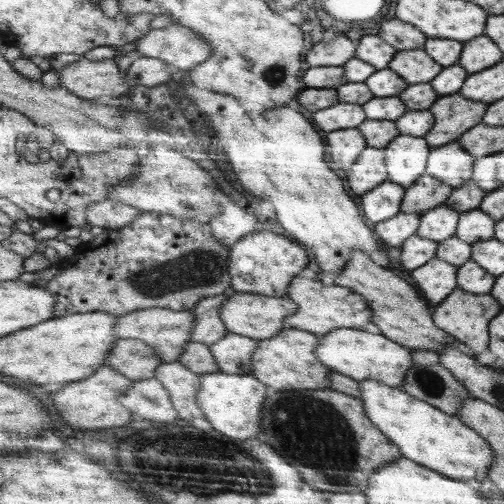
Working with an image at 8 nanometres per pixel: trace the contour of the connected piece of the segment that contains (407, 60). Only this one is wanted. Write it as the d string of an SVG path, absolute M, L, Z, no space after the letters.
M423 48L398 50L389 67L409 85L430 83L444 68Z

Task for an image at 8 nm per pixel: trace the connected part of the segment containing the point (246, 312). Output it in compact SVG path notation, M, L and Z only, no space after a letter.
M232 290L232 298L223 304L223 320L232 333L249 336L256 340L270 338L284 330L285 320L299 311L295 301L284 297L269 297L256 293Z

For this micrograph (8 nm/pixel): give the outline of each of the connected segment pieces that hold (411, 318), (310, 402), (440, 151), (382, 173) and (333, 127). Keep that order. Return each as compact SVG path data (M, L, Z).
M352 251L351 256L351 262L336 275L335 284L351 288L363 296L370 310L375 313L373 322L379 325L380 332L385 337L397 341L408 349L428 349L438 352L444 345L452 346L452 341L456 338L444 332L438 325L432 324L432 318L426 310L426 300L420 298L408 282L400 280L390 269L386 270L386 266L382 268L378 266L378 262L374 264L362 251Z
M332 388L268 390L261 425L264 431L258 438L280 456L288 456L304 481L326 493L362 493L368 490L374 470L403 458L396 444L368 417L362 400Z
M460 142L444 144L430 152L426 175L448 184L453 190L467 184L472 177L472 168L477 159L460 146Z
M366 147L352 167L345 172L348 189L353 195L367 195L388 181L387 156L384 148Z
M336 104L330 106L328 110L319 110L314 114L316 126L324 132L330 133L340 131L340 128L358 127L360 122L364 122L364 110L358 104Z

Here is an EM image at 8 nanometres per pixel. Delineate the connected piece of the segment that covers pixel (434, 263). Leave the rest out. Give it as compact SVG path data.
M434 257L420 268L411 270L410 276L424 297L436 308L458 288L458 270L458 265Z

